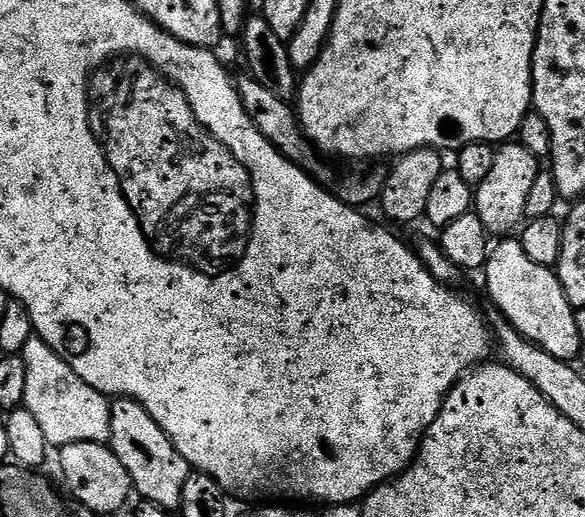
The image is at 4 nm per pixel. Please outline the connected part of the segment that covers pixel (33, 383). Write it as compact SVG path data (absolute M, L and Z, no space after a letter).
M35 336L27 340L20 355L27 364L27 392L23 406L35 416L50 447L60 448L80 442L108 443L110 399L75 376L72 368L41 338Z

